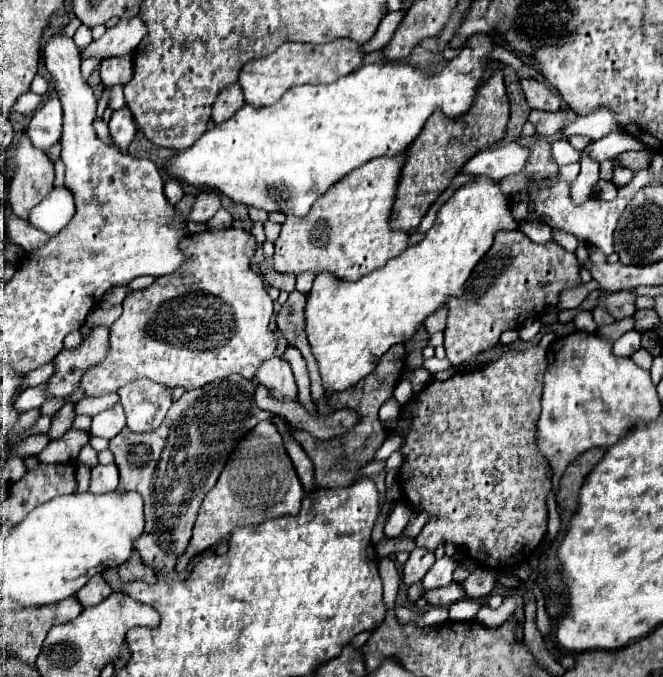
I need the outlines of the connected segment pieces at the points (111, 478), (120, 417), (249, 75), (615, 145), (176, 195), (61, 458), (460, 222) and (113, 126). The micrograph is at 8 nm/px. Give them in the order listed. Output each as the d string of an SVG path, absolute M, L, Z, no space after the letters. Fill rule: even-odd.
M98 464L96 468L92 468L92 482L90 482L90 492L92 494L112 492L116 488L118 488L116 464L108 464L108 466Z
M114 404L112 408L96 414L92 418L92 436L102 436L102 438L114 438L126 424L126 418L124 418L124 410L122 410L122 404Z
M336 38L328 44L304 44L304 42L284 42L270 56L256 58L244 64L238 82L244 88L244 100L254 106L266 106L280 100L280 96L298 84L330 84L340 76L350 74L360 68L364 60L362 44L350 38Z
M612 134L602 138L600 142L592 142L590 154L594 160L614 160L618 154L626 150L644 150L646 146L638 142L638 138L628 136L628 134Z
M168 180L166 186L164 186L164 190L166 190L166 198L168 198L172 204L176 204L176 202L182 198L182 186L180 186L176 180Z
M86 430L66 432L58 440L50 440L48 448L44 448L36 458L40 462L76 462L78 452L88 444L90 434Z
M476 176L474 180L458 188L448 198L448 202L442 204L436 214L434 226L424 234L424 238L418 244L408 246L400 256L388 260L384 268L378 268L356 282L340 280L336 276L330 276L330 272L320 272L314 280L306 304L306 336L312 346L314 358L318 360L324 388L340 392L368 376L376 368L380 356L392 344L408 340L428 314L444 306L446 296L462 294L464 282L468 280L470 272L474 270L478 260L490 250L494 234L514 228L518 226L514 226L514 218L510 216L510 202L502 194L498 182L490 176Z
M124 108L124 110L116 110L108 122L108 128L110 128L110 138L112 142L122 150L126 152L130 142L134 140L134 134L136 134L136 124L130 116L130 110Z

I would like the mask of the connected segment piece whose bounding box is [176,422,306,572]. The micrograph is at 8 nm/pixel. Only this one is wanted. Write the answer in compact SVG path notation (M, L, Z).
M272 422L258 424L232 452L230 460L226 462L216 486L206 494L194 532L190 538L188 548L178 558L176 570L182 572L188 564L188 560L206 548L218 544L222 538L226 538L236 526L248 526L248 524L260 524L266 518L276 518L282 514L298 514L300 502L304 498L306 490L300 484L296 470L284 450L282 436L276 430Z

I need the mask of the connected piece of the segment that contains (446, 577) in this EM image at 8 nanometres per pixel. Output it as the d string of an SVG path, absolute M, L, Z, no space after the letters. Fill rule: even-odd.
M442 556L440 560L436 560L434 566L426 572L426 576L422 580L424 590L426 588L442 588L442 586L450 584L456 566L458 566L458 562L454 558L450 558L450 556Z

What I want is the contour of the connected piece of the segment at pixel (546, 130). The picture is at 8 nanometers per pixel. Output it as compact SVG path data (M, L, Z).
M560 108L556 112L544 112L544 110L532 110L530 112L530 122L536 126L536 132L540 136L554 136L558 130L564 128L566 124L566 110Z

